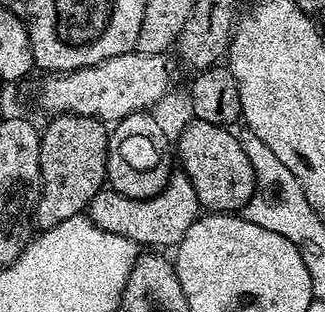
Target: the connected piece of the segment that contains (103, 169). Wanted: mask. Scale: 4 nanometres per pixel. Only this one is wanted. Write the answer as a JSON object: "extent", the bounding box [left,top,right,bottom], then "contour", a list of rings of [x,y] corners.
{"extent":[34,114,109,231],"contour":[[[59,114],[49,121],[41,132],[39,145],[41,192],[34,221],[36,217],[35,228],[40,231],[83,214],[94,195],[105,186],[108,168],[109,130],[103,122],[72,114]]]}

